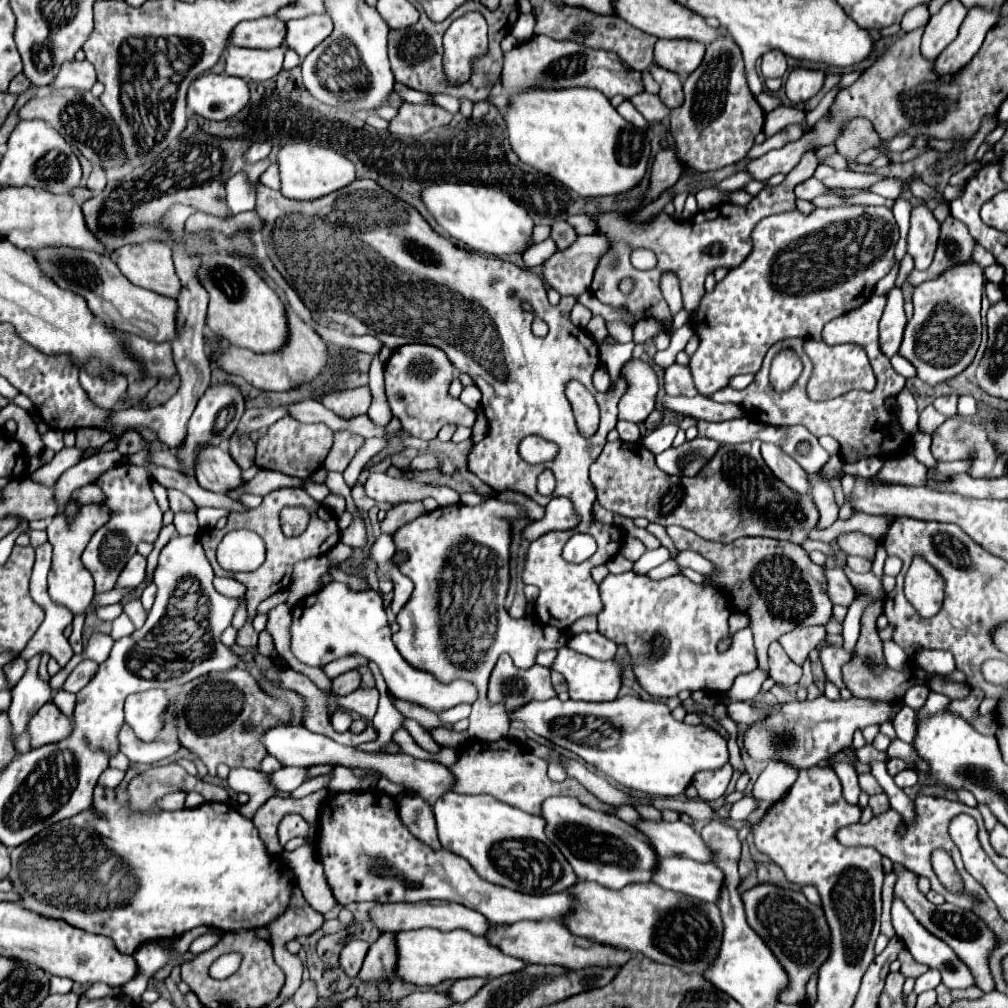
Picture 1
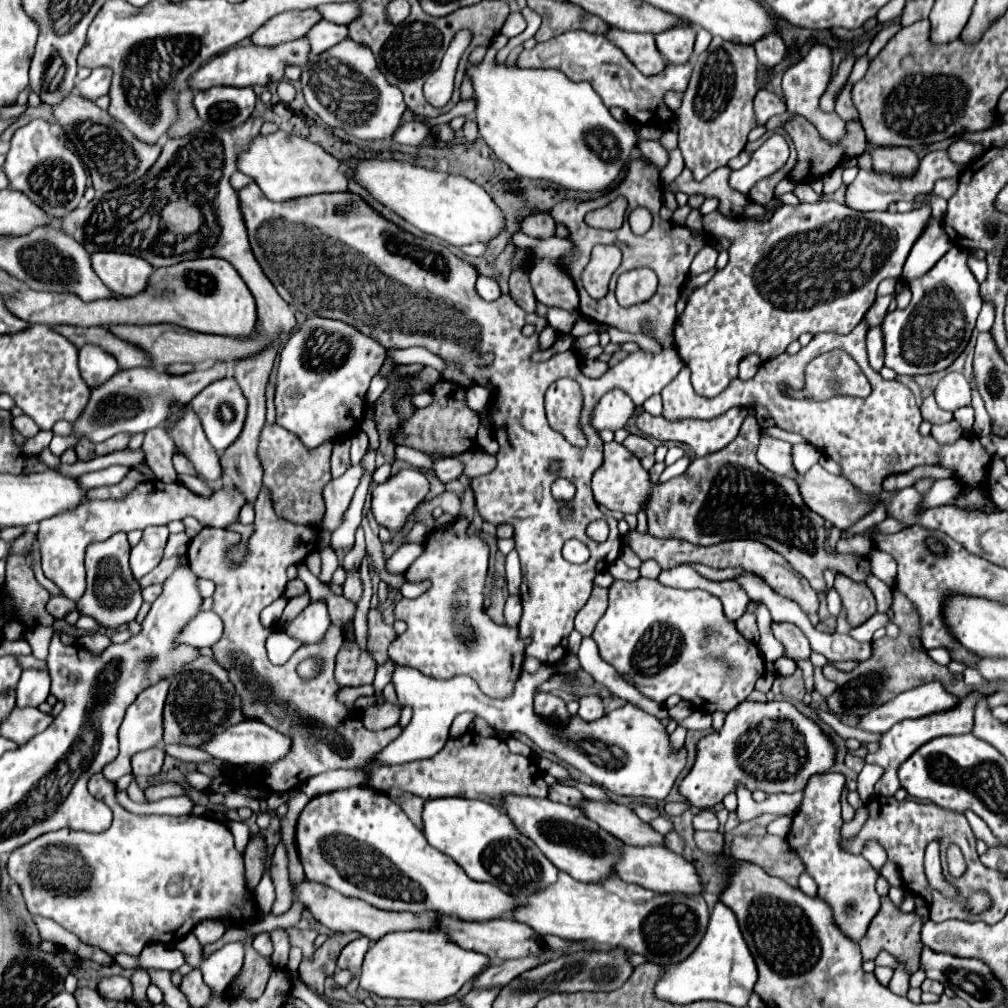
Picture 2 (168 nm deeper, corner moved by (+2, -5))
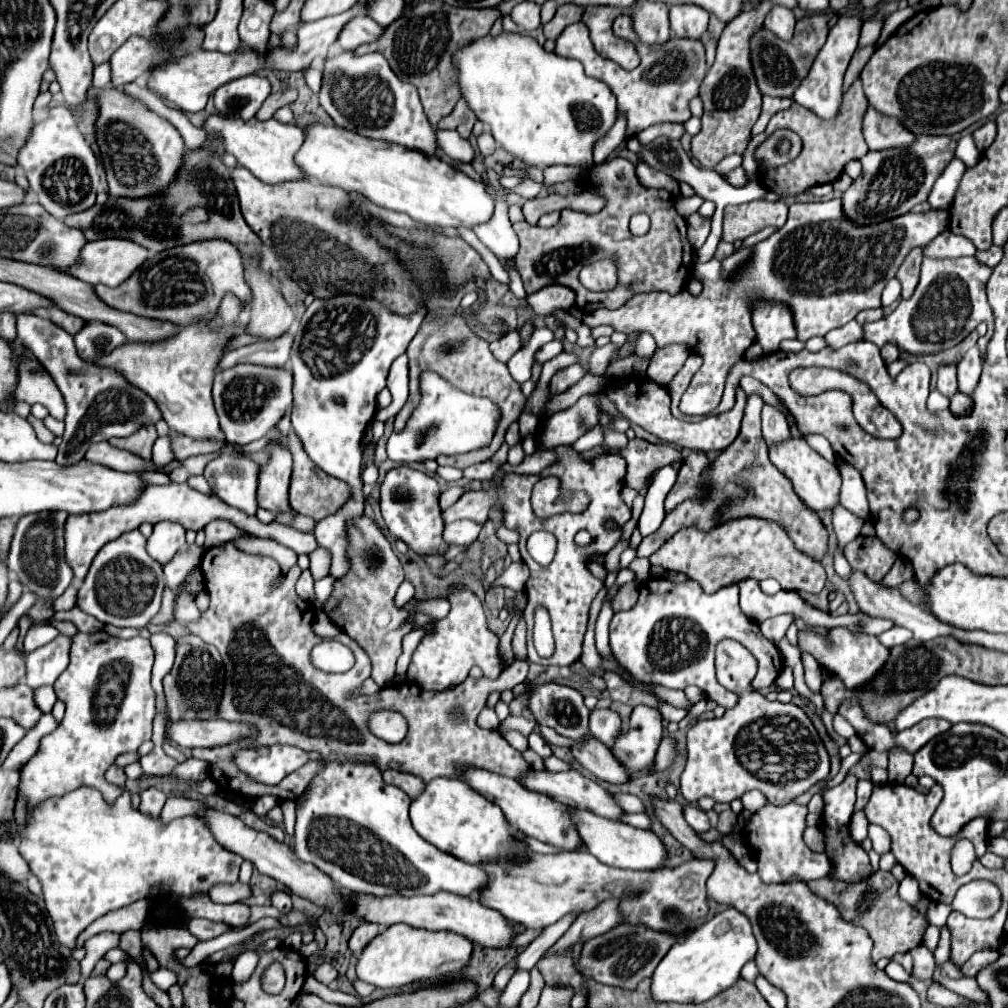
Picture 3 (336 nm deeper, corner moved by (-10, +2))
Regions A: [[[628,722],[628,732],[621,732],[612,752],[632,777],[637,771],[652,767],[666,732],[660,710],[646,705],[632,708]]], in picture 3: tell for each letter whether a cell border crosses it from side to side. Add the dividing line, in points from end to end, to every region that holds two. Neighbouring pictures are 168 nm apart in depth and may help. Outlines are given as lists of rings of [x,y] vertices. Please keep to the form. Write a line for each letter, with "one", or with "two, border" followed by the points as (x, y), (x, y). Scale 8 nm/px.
A: one

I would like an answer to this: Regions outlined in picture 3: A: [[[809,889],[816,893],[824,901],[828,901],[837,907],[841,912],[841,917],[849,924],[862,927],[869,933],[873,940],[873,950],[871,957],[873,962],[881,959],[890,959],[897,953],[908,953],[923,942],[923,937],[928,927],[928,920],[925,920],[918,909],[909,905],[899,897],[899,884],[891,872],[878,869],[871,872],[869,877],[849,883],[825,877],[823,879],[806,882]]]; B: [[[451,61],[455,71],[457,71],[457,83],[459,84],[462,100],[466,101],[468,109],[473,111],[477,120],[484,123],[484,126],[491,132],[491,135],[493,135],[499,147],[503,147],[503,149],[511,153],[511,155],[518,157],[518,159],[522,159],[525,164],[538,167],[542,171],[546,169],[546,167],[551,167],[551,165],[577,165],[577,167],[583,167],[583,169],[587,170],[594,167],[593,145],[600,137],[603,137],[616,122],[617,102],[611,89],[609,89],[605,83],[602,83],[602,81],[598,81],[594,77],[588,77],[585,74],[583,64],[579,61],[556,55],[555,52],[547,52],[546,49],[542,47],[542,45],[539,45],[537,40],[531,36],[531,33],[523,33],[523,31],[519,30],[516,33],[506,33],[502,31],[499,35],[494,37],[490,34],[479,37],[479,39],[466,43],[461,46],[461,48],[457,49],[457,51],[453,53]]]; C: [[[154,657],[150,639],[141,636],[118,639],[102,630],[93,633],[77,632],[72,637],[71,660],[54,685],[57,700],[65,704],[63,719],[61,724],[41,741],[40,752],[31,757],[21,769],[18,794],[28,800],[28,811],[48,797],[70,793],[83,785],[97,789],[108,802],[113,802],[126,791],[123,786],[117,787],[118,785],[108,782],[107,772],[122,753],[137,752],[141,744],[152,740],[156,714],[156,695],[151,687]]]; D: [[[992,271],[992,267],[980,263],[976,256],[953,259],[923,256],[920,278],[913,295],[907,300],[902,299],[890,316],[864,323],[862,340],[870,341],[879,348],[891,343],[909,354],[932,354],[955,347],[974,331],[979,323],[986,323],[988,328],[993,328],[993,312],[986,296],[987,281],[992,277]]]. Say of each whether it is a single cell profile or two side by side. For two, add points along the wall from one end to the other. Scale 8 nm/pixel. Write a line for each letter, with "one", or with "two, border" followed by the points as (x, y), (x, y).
A: one
B: one
C: one
D: one

